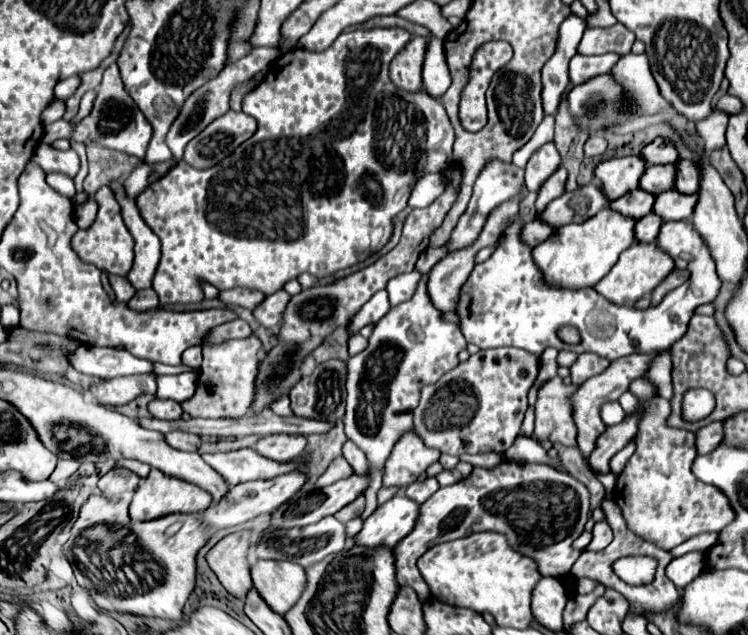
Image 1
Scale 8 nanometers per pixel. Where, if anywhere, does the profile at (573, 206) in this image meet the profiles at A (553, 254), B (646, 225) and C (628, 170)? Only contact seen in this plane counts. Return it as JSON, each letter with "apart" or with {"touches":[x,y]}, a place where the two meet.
{"A":{"touches":[581,221]},"B":"apart","C":{"touches":[602,192]}}

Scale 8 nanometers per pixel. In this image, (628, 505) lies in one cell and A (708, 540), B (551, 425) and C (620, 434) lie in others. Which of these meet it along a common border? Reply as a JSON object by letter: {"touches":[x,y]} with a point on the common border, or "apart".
{"A":{"touches":[693,537]},"B":"apart","C":{"touches":[637,422]}}

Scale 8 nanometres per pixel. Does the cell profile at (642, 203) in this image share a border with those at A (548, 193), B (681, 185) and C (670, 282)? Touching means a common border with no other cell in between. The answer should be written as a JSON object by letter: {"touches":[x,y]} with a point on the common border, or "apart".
{"A":"apart","B":"apart","C":"apart"}

